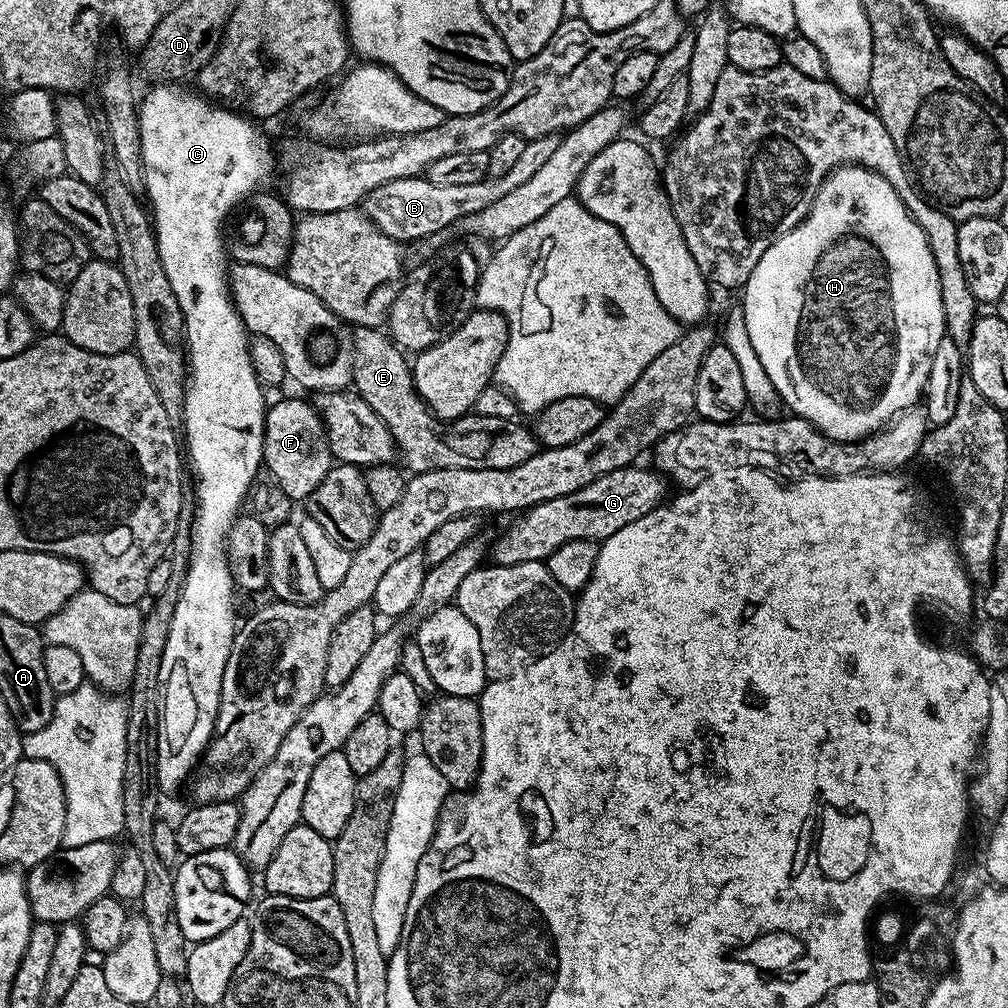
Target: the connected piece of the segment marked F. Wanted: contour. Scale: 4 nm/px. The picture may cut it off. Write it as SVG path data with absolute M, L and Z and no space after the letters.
M280 400L267 409L264 417L264 463L271 479L294 502L307 501L322 478L334 467L334 457L328 445L324 420L311 403L304 400Z

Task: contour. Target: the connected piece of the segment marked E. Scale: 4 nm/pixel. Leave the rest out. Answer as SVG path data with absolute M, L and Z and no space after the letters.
M360 330L354 336L354 367L352 384L356 395L361 396L386 422L390 434L396 440L399 459L404 459L403 467L409 473L429 472L430 470L446 470L447 468L493 468L506 470L514 466L522 466L526 458L534 458L538 451L536 433L531 427L519 424L519 419L503 420L493 416L477 416L469 414L447 422L440 419L428 403L416 393L412 381L412 370L409 361L404 361L405 353L394 343L391 335L384 330Z

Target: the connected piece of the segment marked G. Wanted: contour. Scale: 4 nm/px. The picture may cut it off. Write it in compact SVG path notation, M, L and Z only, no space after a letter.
M629 466L627 468L616 468L613 472L607 472L594 482L582 486L582 490L574 490L574 494L566 494L562 498L543 500L541 504L535 504L533 508L527 509L515 517L516 520L493 544L490 544L490 560L493 564L502 566L518 566L522 562L547 561L558 546L566 546L566 542L575 540L594 540L603 542L612 536L622 526L630 526L638 518L650 514L659 508L664 496L664 484L666 480L659 471L648 468L636 468L640 466Z

